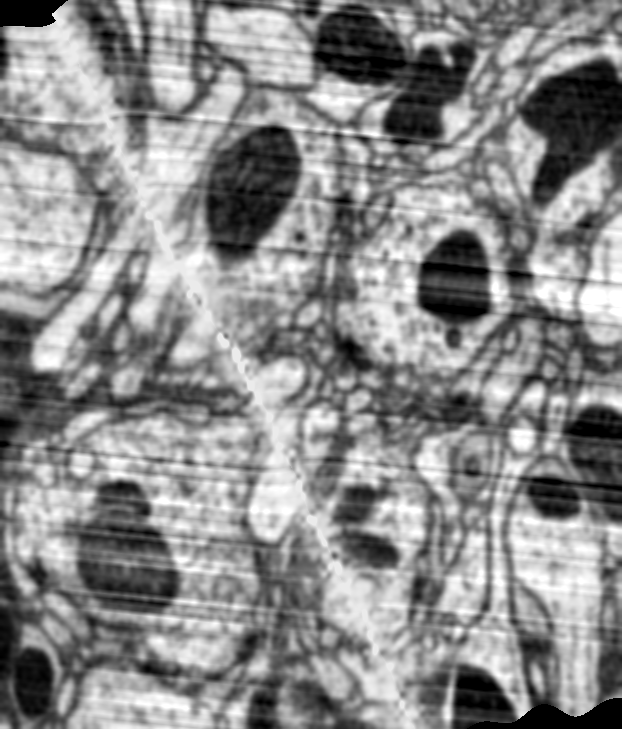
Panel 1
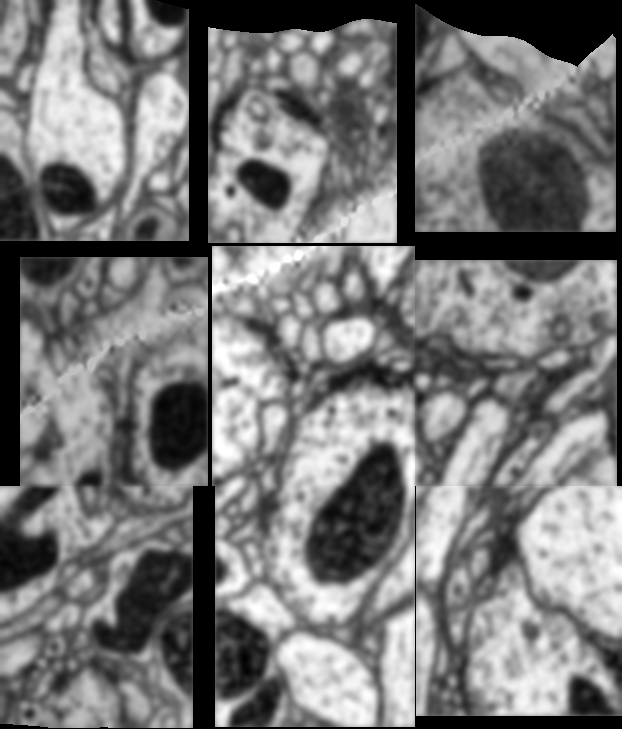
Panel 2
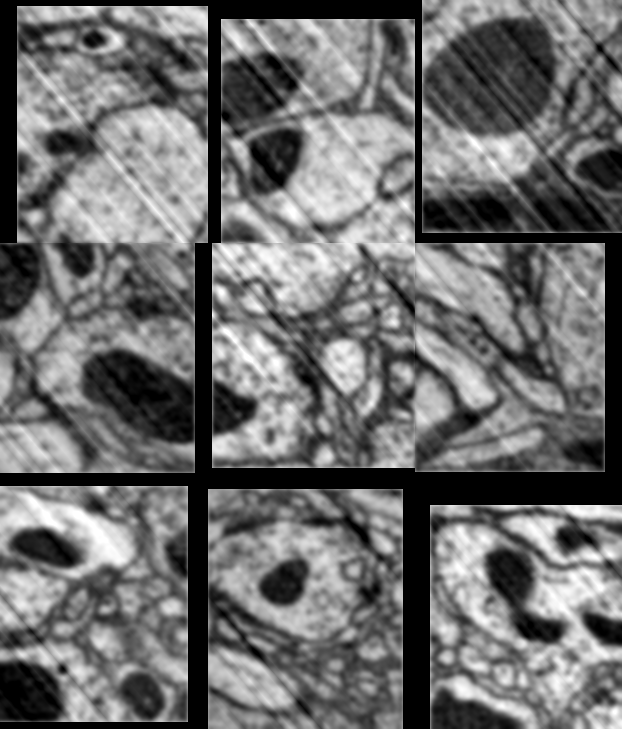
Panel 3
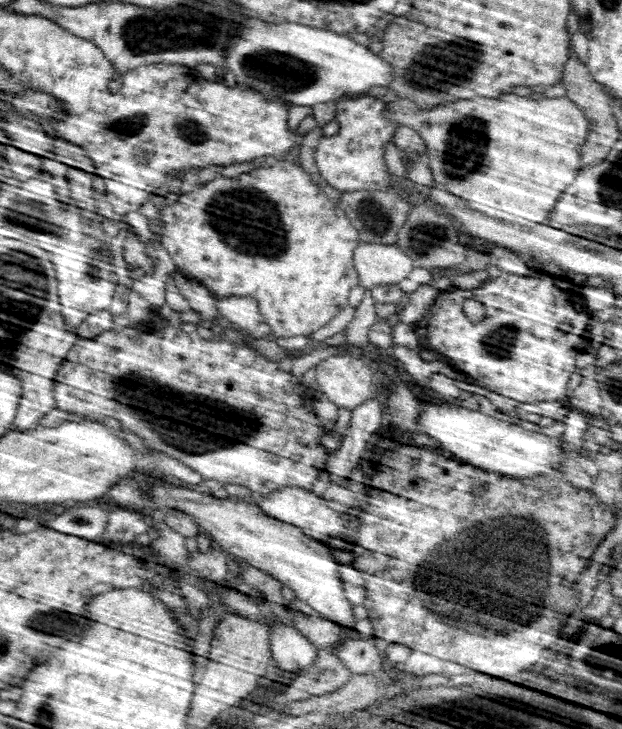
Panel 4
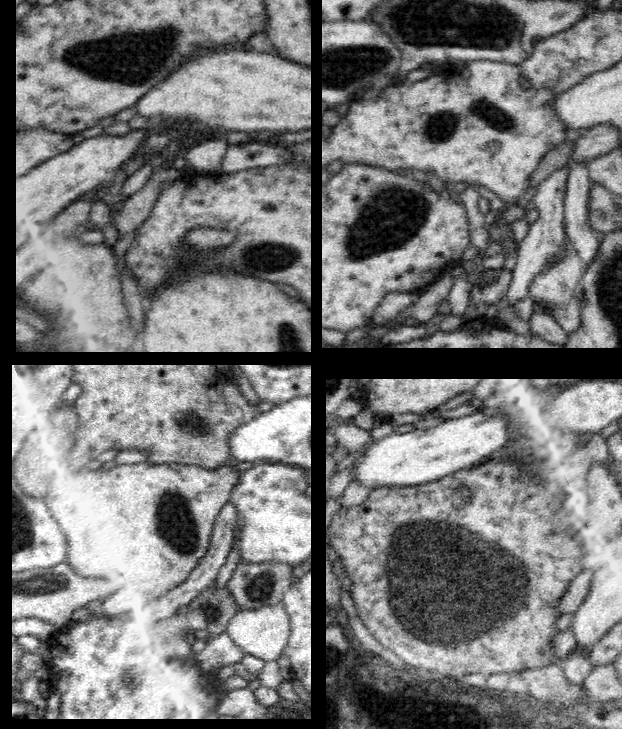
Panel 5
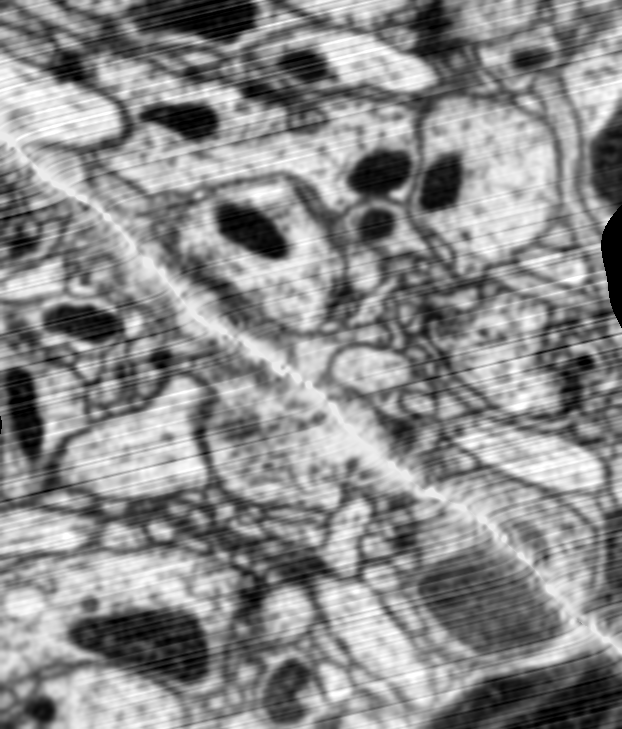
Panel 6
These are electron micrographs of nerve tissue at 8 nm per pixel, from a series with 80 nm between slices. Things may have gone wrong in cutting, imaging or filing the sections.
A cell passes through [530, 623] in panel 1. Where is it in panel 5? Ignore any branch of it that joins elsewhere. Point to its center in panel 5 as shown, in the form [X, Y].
[31, 466]

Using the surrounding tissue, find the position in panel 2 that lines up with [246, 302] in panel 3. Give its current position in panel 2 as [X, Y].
[274, 427]

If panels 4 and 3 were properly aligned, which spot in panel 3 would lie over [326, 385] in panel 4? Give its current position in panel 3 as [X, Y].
[330, 367]

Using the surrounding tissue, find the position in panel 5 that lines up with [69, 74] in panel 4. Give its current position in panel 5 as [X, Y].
[568, 68]

